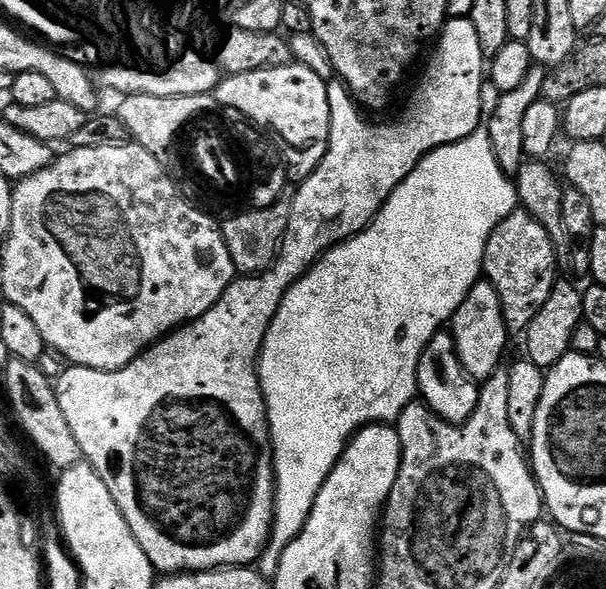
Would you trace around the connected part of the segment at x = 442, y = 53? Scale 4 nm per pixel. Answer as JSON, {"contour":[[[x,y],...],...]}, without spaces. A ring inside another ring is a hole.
{"contour":[[[469,17],[465,19],[447,18],[434,49],[434,56],[431,57],[430,64],[427,65],[426,72],[423,73],[422,80],[419,81],[418,88],[415,89],[414,96],[411,97],[410,104],[406,107],[406,119],[400,120],[398,124],[369,123],[366,120],[367,112],[359,107],[345,83],[334,81],[329,84],[328,109],[330,110],[331,136],[328,153],[324,161],[320,161],[318,168],[307,179],[297,184],[298,192],[295,193],[294,199],[292,198],[288,229],[284,233],[278,260],[272,267],[262,272],[261,275],[235,278],[228,290],[220,297],[220,301],[212,305],[207,315],[195,319],[193,323],[179,327],[177,331],[143,351],[128,366],[121,367],[119,371],[97,371],[91,367],[70,365],[65,368],[67,371],[56,379],[54,392],[60,401],[60,409],[68,420],[68,429],[72,429],[72,434],[76,436],[85,462],[94,467],[96,473],[104,481],[104,485],[108,485],[108,493],[112,493],[112,501],[116,501],[120,513],[124,513],[124,521],[128,521],[128,529],[132,529],[136,541],[140,541],[140,549],[144,549],[155,572],[177,573],[180,571],[207,571],[217,567],[248,567],[261,560],[262,552],[265,551],[266,544],[270,541],[270,531],[274,528],[274,446],[270,443],[266,402],[262,396],[262,382],[258,379],[258,356],[262,354],[262,343],[266,340],[266,334],[280,309],[282,299],[288,293],[288,289],[292,289],[296,281],[306,276],[331,247],[343,243],[346,239],[351,239],[353,235],[358,235],[373,223],[374,218],[382,212],[382,206],[386,204],[388,197],[400,185],[400,181],[404,181],[404,177],[408,177],[408,173],[416,169],[416,165],[429,151],[435,151],[449,143],[459,143],[461,139],[466,139],[471,135],[477,127],[483,126],[481,87],[488,71],[488,59],[480,49],[480,37],[476,37],[476,25],[472,25]]]}

